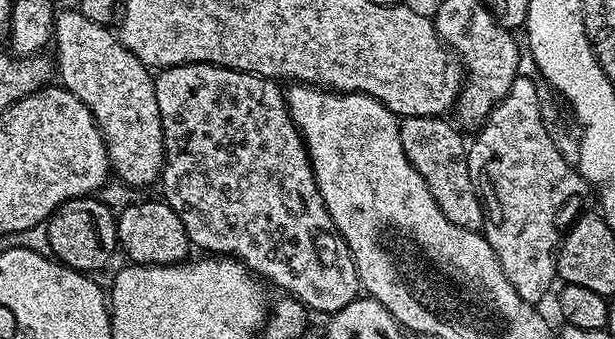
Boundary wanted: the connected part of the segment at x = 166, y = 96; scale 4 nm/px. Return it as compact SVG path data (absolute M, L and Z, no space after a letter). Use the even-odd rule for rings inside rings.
M174 65L168 69L158 70L155 77L155 90L157 91L157 111L161 111L161 127L163 128L163 185L162 200L181 219L187 232L188 242L195 245L199 251L206 251L211 255L233 257L242 261L252 273L260 278L272 281L284 294L299 300L311 311L316 309L319 313L330 315L341 311L355 298L360 296L361 286L357 275L357 263L353 263L353 255L345 243L345 239L335 229L333 219L325 207L321 197L319 184L303 142L299 128L293 123L291 113L287 109L287 98L284 90L279 89L280 82L270 77L259 77L255 73L242 73L236 69L226 69L220 65Z

